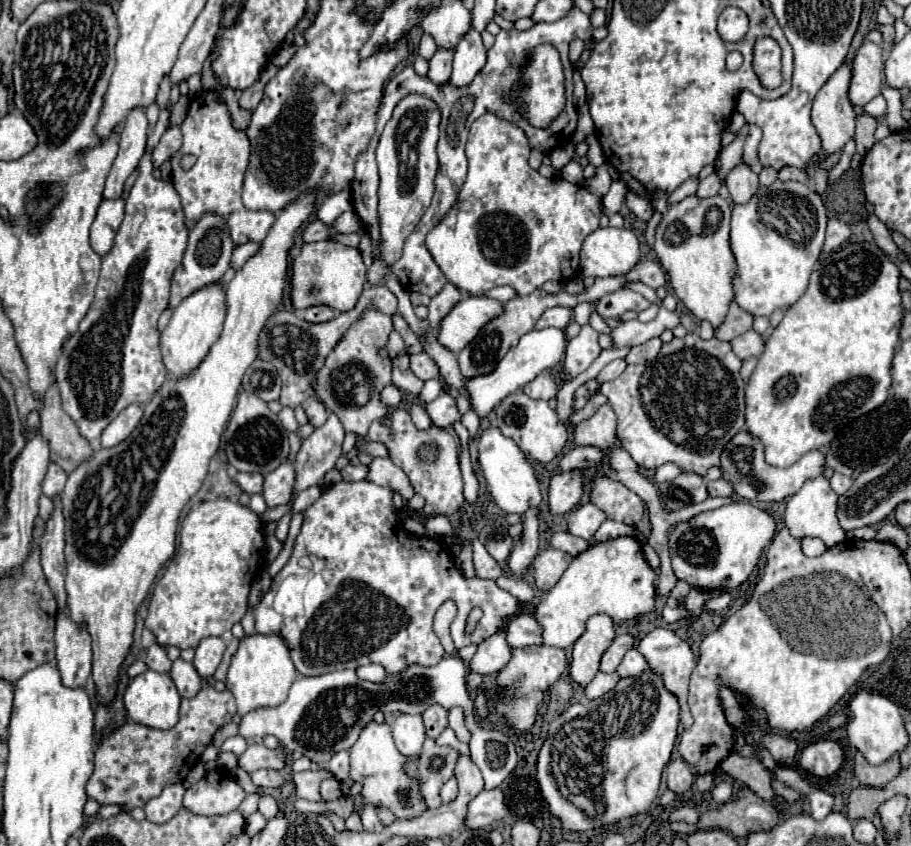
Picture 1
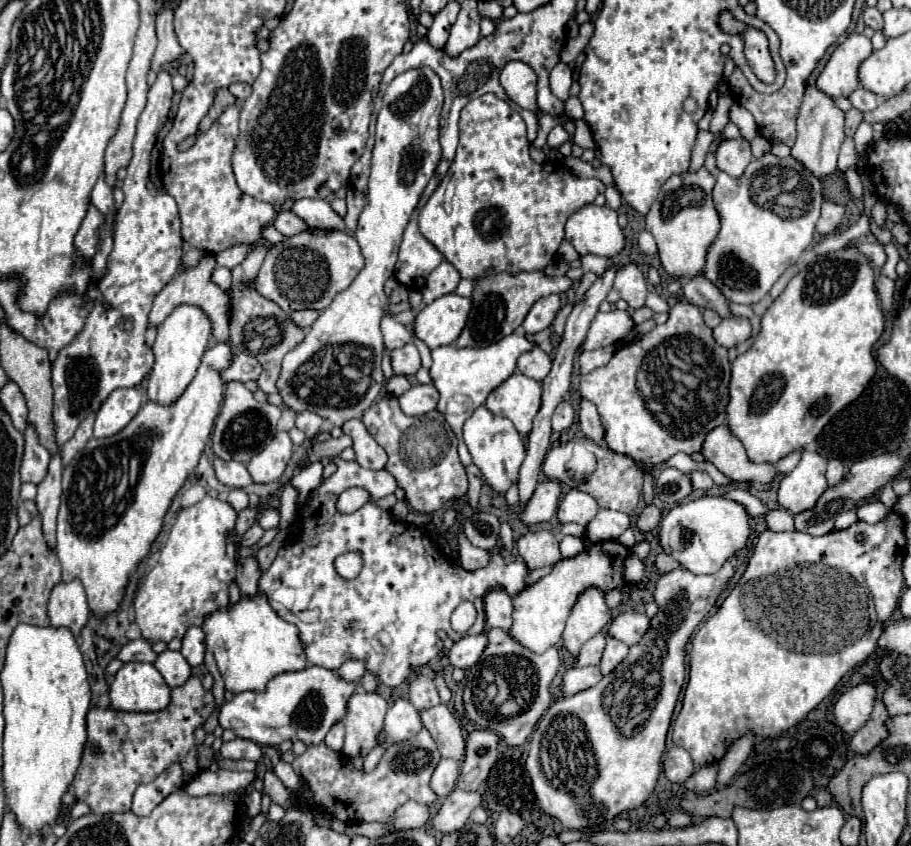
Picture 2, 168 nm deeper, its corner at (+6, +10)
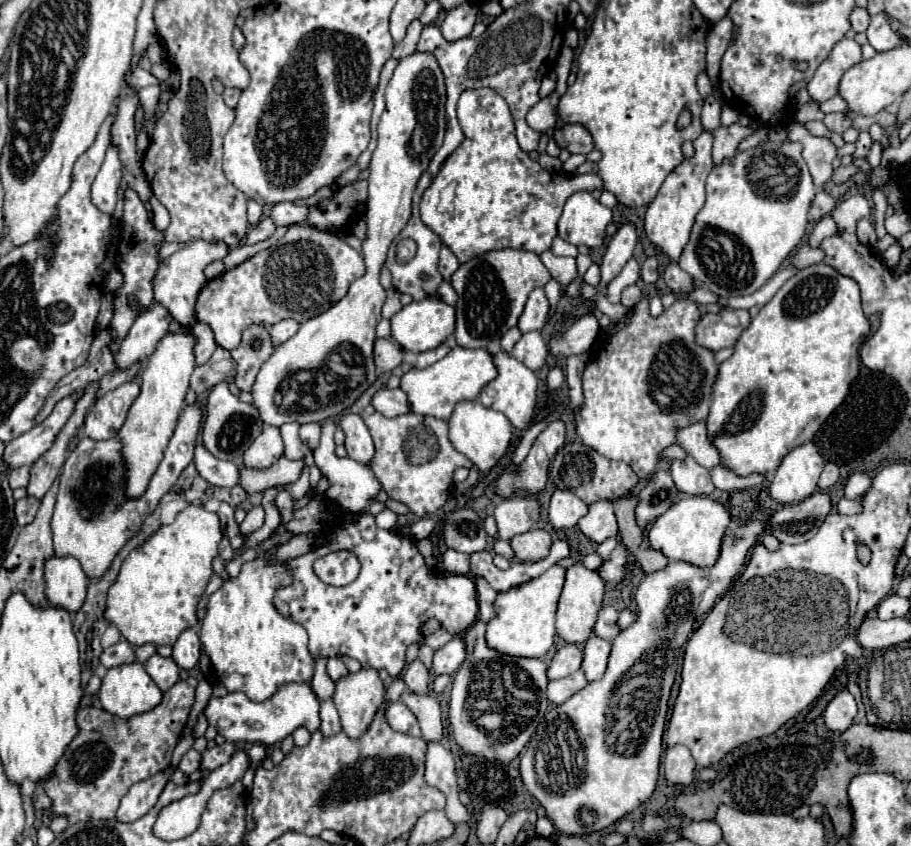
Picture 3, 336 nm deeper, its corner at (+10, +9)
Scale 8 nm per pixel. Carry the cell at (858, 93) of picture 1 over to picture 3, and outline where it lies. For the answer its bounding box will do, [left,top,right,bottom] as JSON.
[807,39,861,103]

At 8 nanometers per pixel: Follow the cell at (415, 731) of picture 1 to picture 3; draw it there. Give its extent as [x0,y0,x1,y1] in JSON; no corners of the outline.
[385,701,421,737]

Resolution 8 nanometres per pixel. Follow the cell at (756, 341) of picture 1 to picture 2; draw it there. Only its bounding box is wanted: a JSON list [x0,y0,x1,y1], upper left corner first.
[713,316,751,348]

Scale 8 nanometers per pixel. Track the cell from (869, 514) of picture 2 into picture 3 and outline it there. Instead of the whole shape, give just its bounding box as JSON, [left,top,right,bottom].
[837,497,861,515]

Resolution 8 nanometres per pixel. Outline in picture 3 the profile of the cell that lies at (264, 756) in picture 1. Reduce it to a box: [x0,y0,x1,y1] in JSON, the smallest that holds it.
[201,741,239,773]

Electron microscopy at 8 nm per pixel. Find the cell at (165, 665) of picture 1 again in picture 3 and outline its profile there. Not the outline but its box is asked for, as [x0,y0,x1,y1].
[101,639,135,669]

